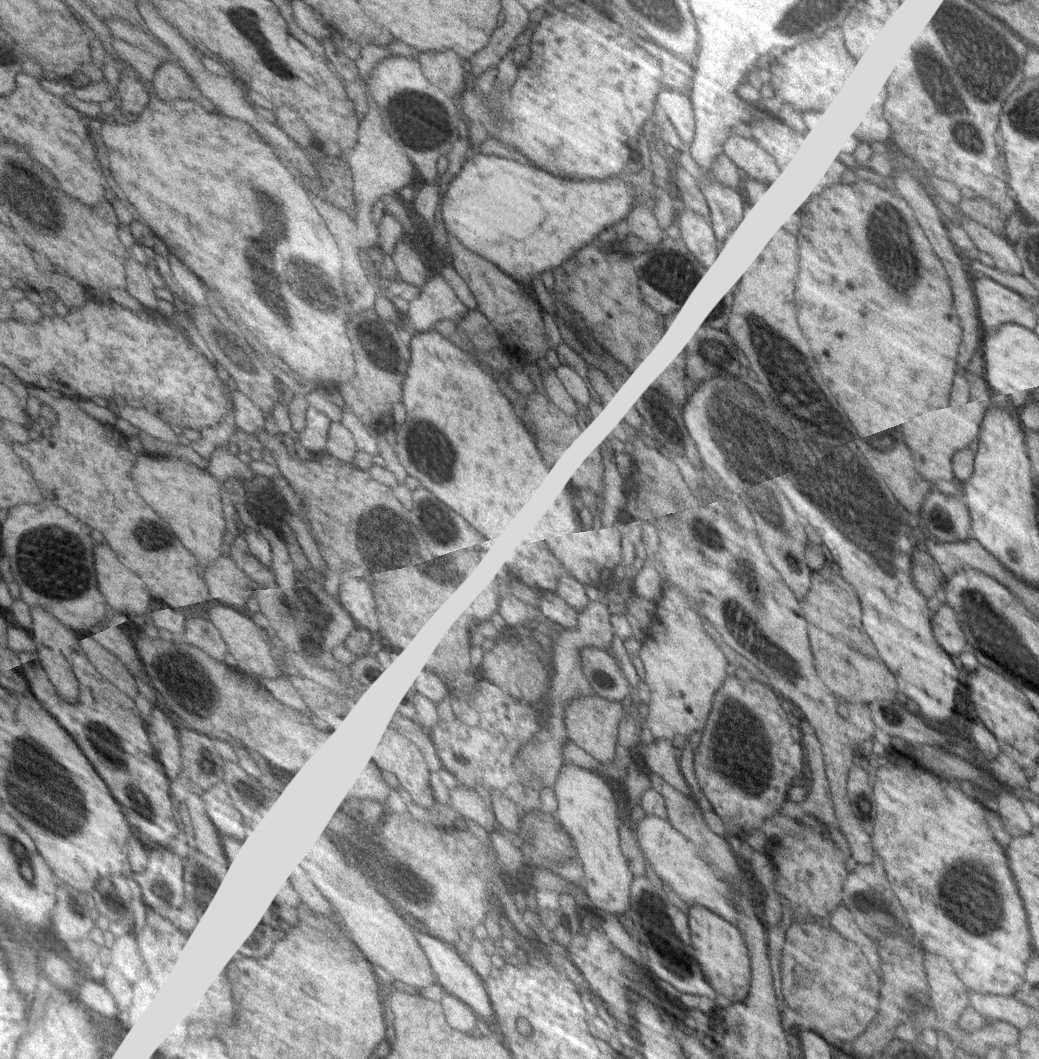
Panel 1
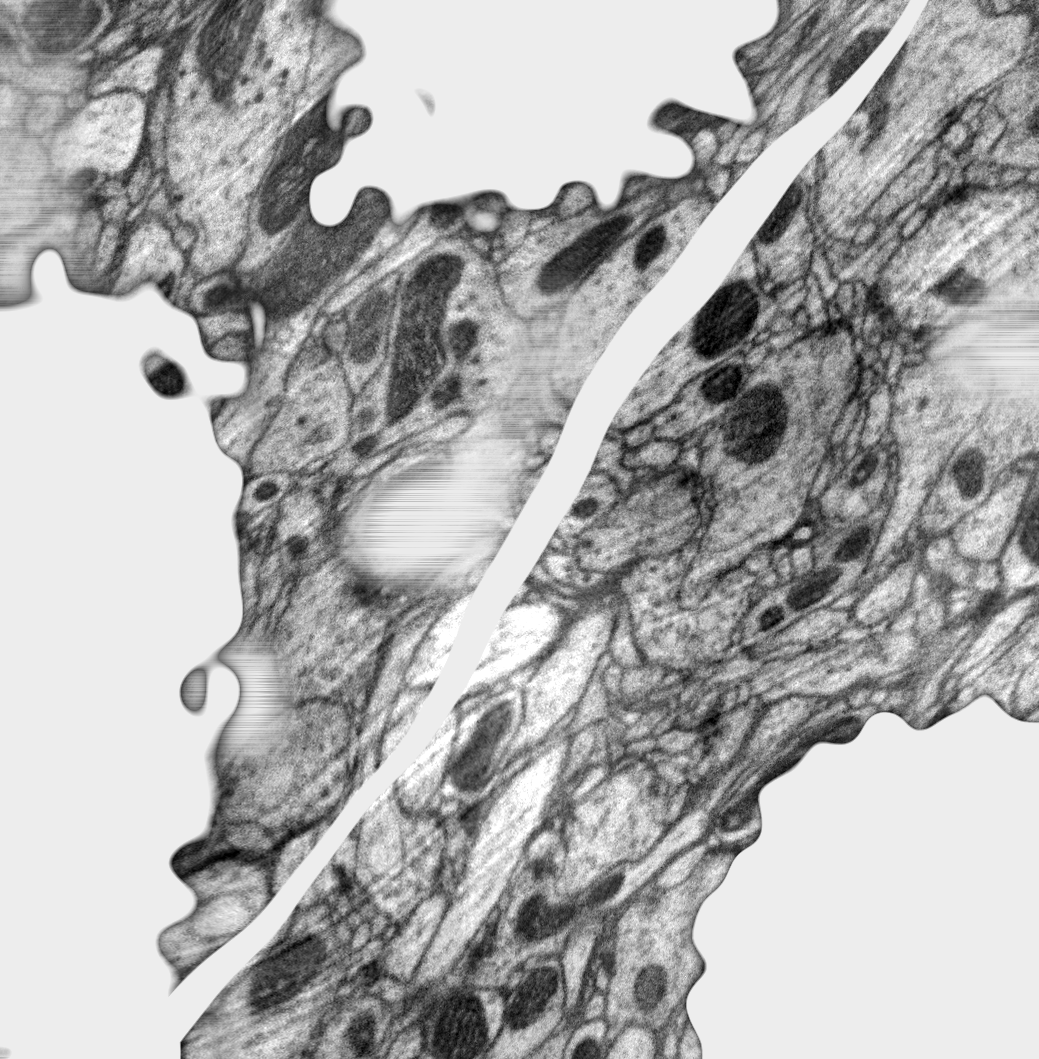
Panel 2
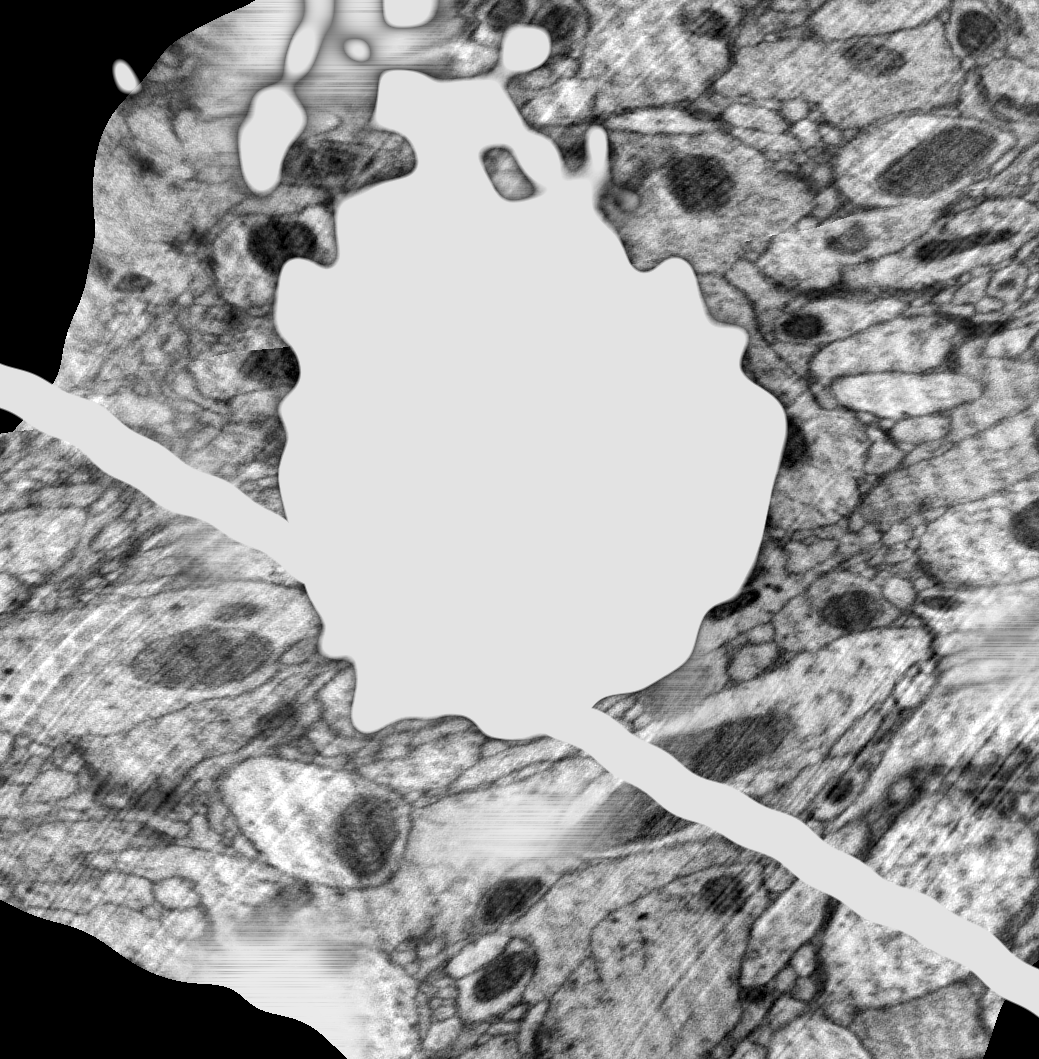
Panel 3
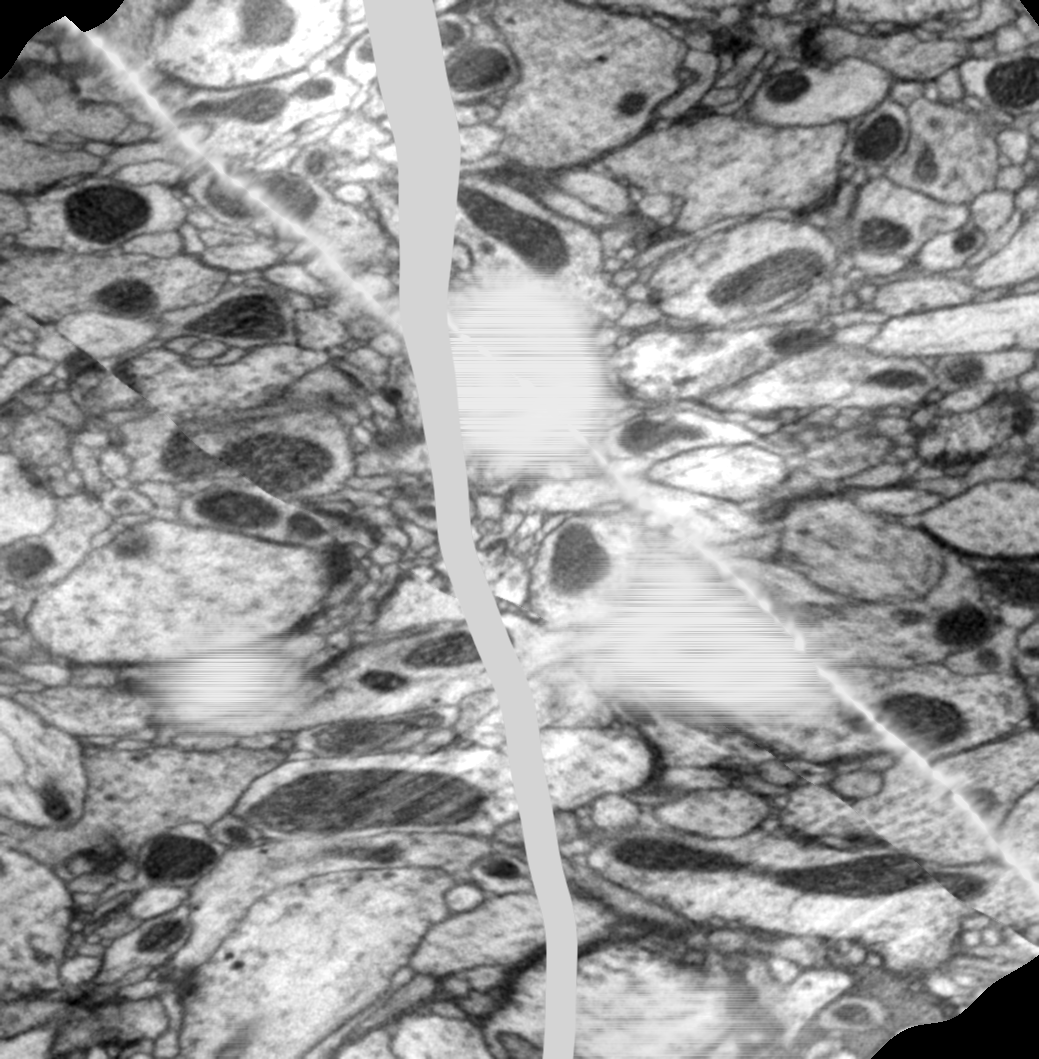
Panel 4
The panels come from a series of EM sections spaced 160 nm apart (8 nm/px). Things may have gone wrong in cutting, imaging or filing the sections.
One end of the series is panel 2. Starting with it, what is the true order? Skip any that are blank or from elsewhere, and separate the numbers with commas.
2, 1, 4, 3

